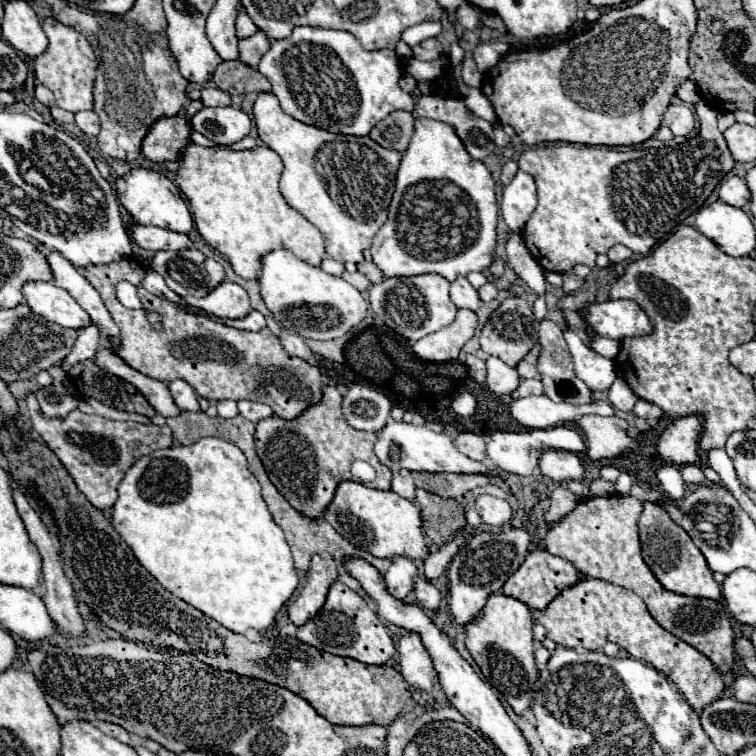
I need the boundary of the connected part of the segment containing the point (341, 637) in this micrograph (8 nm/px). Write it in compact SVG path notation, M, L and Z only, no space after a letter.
M332 583L324 607L296 631L296 637L320 651L350 657L366 665L386 665L394 655L394 643L388 635L386 625L378 619L376 611L370 609L368 601L356 591L348 589L342 583Z

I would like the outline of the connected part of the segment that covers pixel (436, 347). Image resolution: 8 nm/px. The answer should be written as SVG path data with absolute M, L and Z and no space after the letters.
M460 309L456 319L448 327L414 341L412 351L426 361L456 361L464 343L472 339L476 323L478 319L474 311Z

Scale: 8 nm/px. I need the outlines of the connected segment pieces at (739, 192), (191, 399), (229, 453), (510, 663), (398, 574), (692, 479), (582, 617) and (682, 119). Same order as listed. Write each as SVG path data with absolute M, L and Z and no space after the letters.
M736 175L722 179L722 183L718 187L718 195L724 203L728 203L732 207L744 207L750 201L750 189L748 189L746 181Z
M176 379L176 381L170 381L168 383L168 389L170 389L170 395L174 399L174 403L182 409L182 411L198 411L198 397L196 397L196 391L182 379Z
M204 437L194 445L176 445L176 447L168 447L168 449L158 449L152 451L150 455L144 455L142 459L138 459L124 475L124 479L118 485L118 499L112 507L112 525L114 529L122 535L122 539L128 543L128 547L132 549L134 557L140 561L140 565L154 575L154 579L172 595L176 595L178 599L186 601L188 605L196 607L198 611L206 613L208 617L216 619L220 625L224 625L226 629L234 631L234 633L246 633L248 629L256 629L262 631L268 625L274 623L274 617L278 615L278 611L282 609L282 605L292 597L292 593L298 587L298 577L296 577L296 567L292 561L292 553L290 553L290 545L284 539L282 529L272 521L270 511L266 509L266 503L260 495L260 485L256 481L256 477L250 473L248 465L246 465L246 457L244 453L222 439L214 439L214 437Z
M502 593L490 595L480 615L466 625L466 647L478 663L482 675L496 687L516 715L532 703L532 693L538 679L538 669L534 663L534 637L532 637L532 615L530 609Z
M394 557L390 569L386 571L386 587L390 595L396 599L404 599L414 589L414 577L418 575L418 567L408 557Z
M686 465L682 477L684 477L684 483L686 483L686 485L694 485L694 483L696 483L696 485L702 485L702 483L706 481L702 469L696 467L696 465Z
M580 579L574 587L558 593L536 621L546 627L548 639L568 649L596 651L602 649L606 641L624 647L632 657L652 663L658 671L662 671L678 687L694 711L702 711L706 705L716 701L724 689L722 677L710 659L662 629L650 617L644 601L626 587L618 587L602 579Z
M670 103L670 107L664 111L664 123L676 137L686 137L696 129L696 115L684 103Z

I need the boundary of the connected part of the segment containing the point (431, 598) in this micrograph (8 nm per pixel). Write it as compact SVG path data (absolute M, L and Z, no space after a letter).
M418 577L414 591L416 591L416 599L418 599L420 607L432 609L432 611L438 609L438 605L440 605L440 591L432 583L428 583L426 579Z

